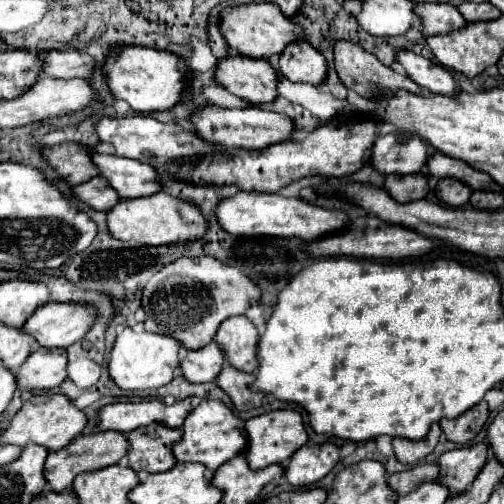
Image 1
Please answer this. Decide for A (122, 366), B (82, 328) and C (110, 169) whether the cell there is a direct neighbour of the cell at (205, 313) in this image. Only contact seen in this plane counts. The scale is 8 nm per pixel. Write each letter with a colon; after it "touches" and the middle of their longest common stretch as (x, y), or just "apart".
A: touches (165, 334)
B: apart
C: apart

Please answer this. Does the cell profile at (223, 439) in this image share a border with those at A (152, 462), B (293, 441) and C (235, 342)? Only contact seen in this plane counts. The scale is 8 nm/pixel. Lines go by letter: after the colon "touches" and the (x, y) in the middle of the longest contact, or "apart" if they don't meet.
A: touches (174, 444)
B: touches (246, 437)
C: apart

